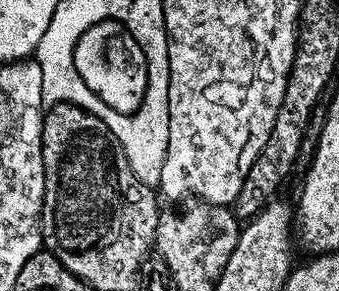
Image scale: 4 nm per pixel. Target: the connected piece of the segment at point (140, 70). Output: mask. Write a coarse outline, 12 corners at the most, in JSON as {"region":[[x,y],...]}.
{"region":[[74,40],[76,74],[108,112],[142,112],[150,60]]}

